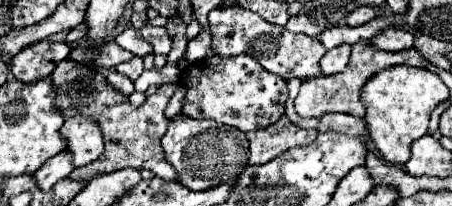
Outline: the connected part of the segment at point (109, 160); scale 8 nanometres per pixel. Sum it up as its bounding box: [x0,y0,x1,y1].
[52,59,178,181]

